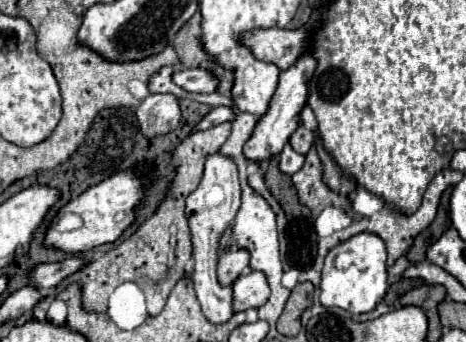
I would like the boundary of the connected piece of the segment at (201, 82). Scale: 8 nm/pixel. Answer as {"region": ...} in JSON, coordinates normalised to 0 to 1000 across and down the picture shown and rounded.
{"region":[[[393,202],[371,213],[371,243],[393,254],[397,266],[418,272],[453,272],[466,260],[466,231],[436,202]]]}

